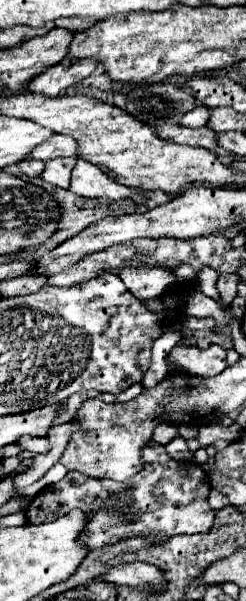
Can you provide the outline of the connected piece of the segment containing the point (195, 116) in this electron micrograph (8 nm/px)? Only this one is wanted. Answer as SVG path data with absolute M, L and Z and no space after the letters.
M196 106L192 112L188 112L184 116L184 120L180 120L180 126L186 126L186 128L200 128L208 122L208 108L206 106Z

